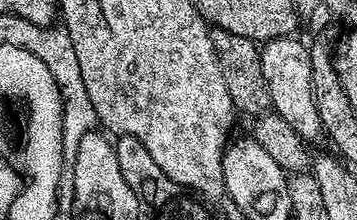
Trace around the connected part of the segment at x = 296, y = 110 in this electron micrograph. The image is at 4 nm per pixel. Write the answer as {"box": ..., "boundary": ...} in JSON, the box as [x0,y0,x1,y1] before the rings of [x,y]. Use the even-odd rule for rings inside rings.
{"box":[260,37,322,141],"boundary":[[[298,37],[268,39],[261,44],[260,69],[264,69],[264,81],[268,85],[273,114],[284,117],[296,133],[307,141],[322,135],[320,113],[316,113],[316,101],[312,93],[312,61],[309,46]]]}

